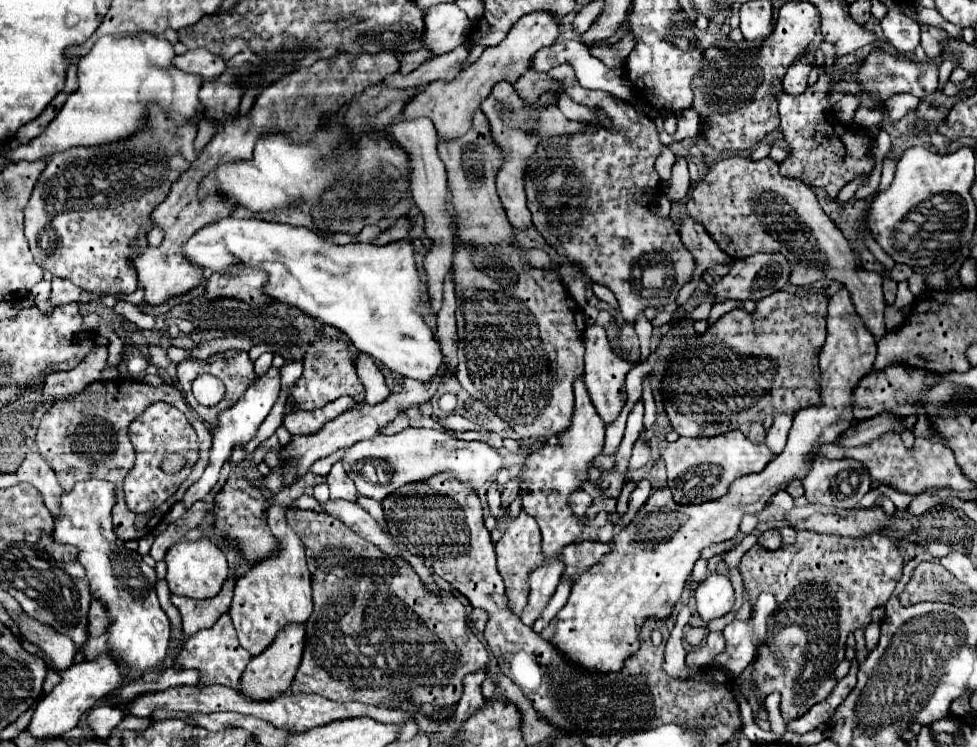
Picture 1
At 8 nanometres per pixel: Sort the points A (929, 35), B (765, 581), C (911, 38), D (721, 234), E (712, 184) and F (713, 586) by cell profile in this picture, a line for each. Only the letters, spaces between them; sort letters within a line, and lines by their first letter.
A
B
C
D E
F

